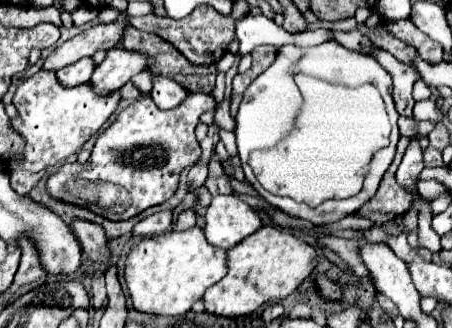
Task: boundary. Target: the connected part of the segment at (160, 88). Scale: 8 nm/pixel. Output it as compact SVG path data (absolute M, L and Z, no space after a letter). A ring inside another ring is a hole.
M153 76L153 88L151 88L151 98L157 106L161 106L163 110L175 108L183 98L187 96L185 88L177 86L175 82L171 82L167 76Z

